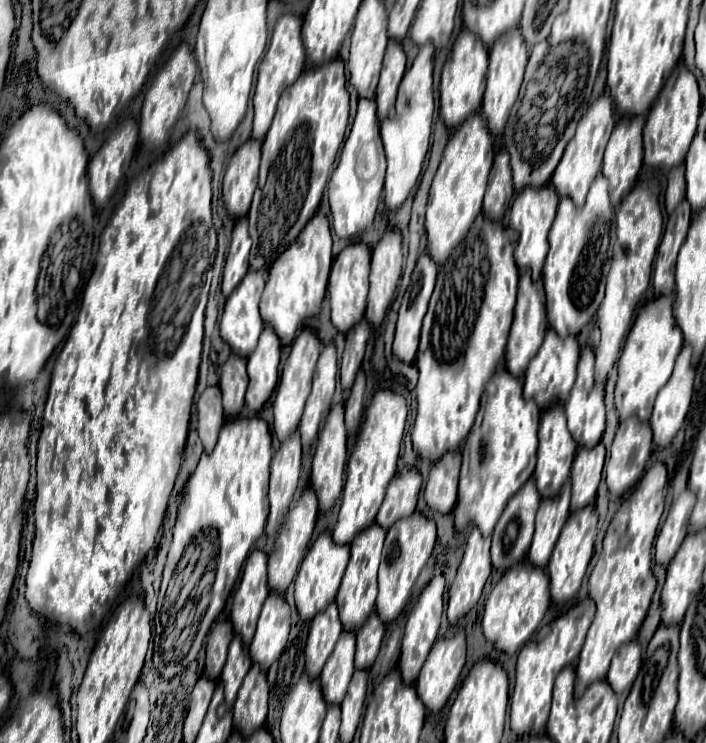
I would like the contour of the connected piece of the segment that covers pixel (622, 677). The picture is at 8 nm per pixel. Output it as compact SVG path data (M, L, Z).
M629 641L617 649L607 673L607 681L615 693L629 689L641 667L641 647L637 641Z

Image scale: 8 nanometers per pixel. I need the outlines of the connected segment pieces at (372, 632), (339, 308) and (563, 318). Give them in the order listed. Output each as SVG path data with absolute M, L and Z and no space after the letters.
M373 611L369 619L363 623L363 627L357 631L357 653L355 653L355 667L357 669L369 669L375 661L381 641L385 633L385 623L379 619L379 615Z
M351 243L333 259L327 293L331 305L331 321L341 333L347 333L365 315L367 289L369 289L369 279L367 279L369 261L371 261L371 249L365 243Z
M597 175L597 179L591 183L591 189L587 193L587 201L583 207L575 207L569 197L561 197L557 205L557 215L553 221L553 227L549 231L549 253L543 265L543 287L547 297L547 317L549 327L557 331L557 335L577 335L597 313L603 295L605 295L605 277L611 267L611 255L615 245L615 231L613 231L613 219L615 211L609 201L607 193L607 179L603 175Z

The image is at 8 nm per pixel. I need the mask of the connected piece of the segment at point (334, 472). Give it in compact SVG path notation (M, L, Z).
M337 403L331 407L329 415L325 417L325 423L321 425L315 445L315 455L313 455L313 467L311 467L311 489L319 497L321 511L329 511L343 491L345 461L347 461L347 431L343 425L343 403Z

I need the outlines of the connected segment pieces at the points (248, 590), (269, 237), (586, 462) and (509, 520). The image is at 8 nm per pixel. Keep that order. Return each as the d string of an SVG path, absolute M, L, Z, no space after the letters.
M255 549L249 553L243 565L243 575L231 605L231 623L235 633L241 635L245 647L249 647L253 639L257 617L267 595L269 595L267 555Z
M341 59L305 69L299 79L283 91L273 123L263 139L259 169L259 187L263 197L259 203L259 217L255 221L257 239L253 255L249 255L251 269L267 271L271 263L297 239L299 231L317 211L337 151L343 143L347 121L349 93L345 89Z
M597 443L593 449L581 447L571 467L571 511L577 511L595 501L605 461L605 447Z
M531 477L529 483L525 483L525 487L521 487L521 491L517 491L517 495L513 495L513 499L509 499L501 519L497 521L495 525L495 531L493 531L493 543L491 543L491 563L495 569L509 569L511 565L515 565L517 561L525 559L527 551L529 551L529 545L531 545L531 539L533 539L533 519L535 519L535 513L537 513L537 507L539 507L539 501L541 501L541 495L535 487L535 479Z

